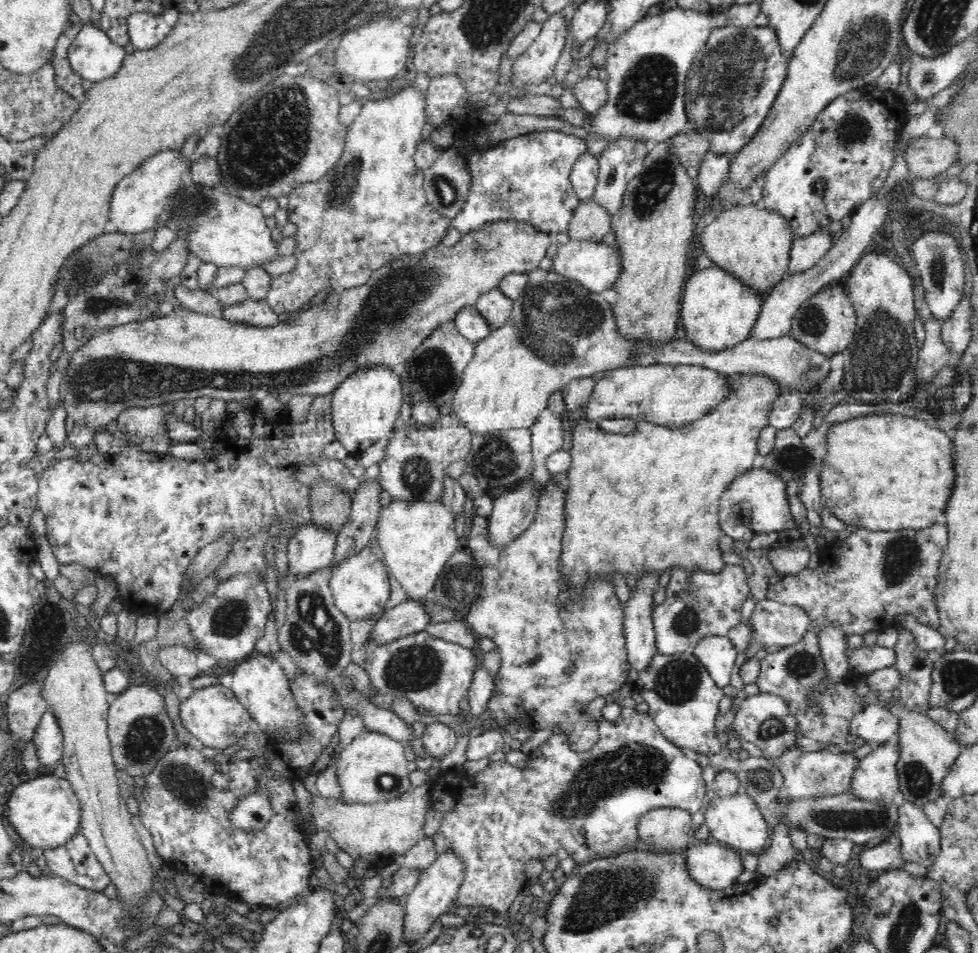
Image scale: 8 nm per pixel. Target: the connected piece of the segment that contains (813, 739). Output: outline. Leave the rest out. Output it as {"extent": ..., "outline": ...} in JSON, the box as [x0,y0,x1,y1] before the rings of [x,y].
{"extent":[756,631,866,752],"outline":[[[807,631],[796,644],[768,653],[760,662],[760,674],[756,684],[759,692],[768,692],[784,697],[792,714],[798,719],[797,744],[806,752],[822,749],[828,744],[836,744],[845,752],[852,752],[863,746],[866,741],[855,736],[850,730],[850,722],[859,712],[866,708],[864,695],[852,686],[860,676],[846,673],[842,680],[830,680],[826,675],[826,665],[822,659],[819,634]]]}

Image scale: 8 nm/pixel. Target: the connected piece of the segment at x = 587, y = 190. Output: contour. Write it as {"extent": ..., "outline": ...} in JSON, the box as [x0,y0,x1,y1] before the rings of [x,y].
{"extent":[570,153,600,201],"outline":[[[585,153],[574,164],[570,182],[574,185],[576,195],[581,201],[592,199],[598,186],[598,174],[600,174],[600,161],[598,156]]]}

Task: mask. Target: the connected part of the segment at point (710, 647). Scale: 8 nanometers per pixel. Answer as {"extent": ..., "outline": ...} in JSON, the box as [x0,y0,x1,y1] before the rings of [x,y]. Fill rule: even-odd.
{"extent":[694,636,738,689],"outline":[[[705,636],[694,647],[696,657],[706,665],[708,672],[721,689],[730,684],[730,676],[736,668],[738,652],[732,640],[726,636]]]}

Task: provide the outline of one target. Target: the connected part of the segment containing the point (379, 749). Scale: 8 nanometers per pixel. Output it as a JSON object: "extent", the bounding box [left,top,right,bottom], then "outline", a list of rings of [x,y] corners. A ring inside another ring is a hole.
{"extent":[336,731,413,804],"outline":[[[362,731],[340,754],[336,776],[342,789],[341,799],[347,804],[371,804],[394,800],[413,787],[409,780],[408,760],[404,746],[382,732]]]}

